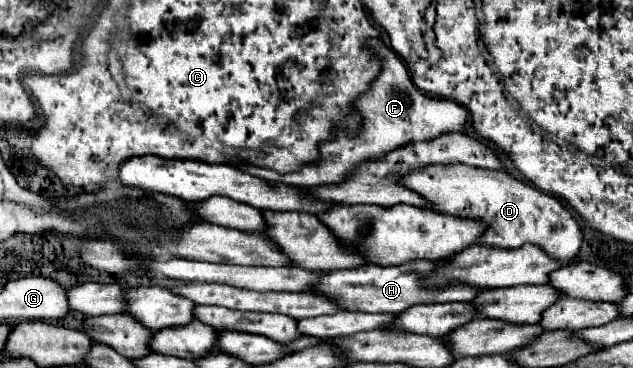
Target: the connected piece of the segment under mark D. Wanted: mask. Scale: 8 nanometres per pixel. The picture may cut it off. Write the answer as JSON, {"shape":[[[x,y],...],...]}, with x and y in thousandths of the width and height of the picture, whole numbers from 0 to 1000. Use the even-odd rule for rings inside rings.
{"shape":[[[697,448],[652,459],[633,497],[684,546],[684,568],[697,579],[769,601],[773,622],[757,649],[757,660],[763,666],[807,677],[842,660],[886,709],[905,704],[921,666],[921,628],[912,595],[877,530],[852,519],[848,508],[814,486],[804,470],[735,448]]]}

